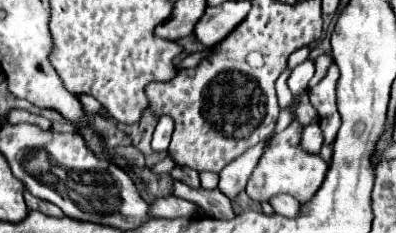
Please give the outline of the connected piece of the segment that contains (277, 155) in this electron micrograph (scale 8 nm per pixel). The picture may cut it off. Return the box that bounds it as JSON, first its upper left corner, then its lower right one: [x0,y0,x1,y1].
[246,117,328,203]

